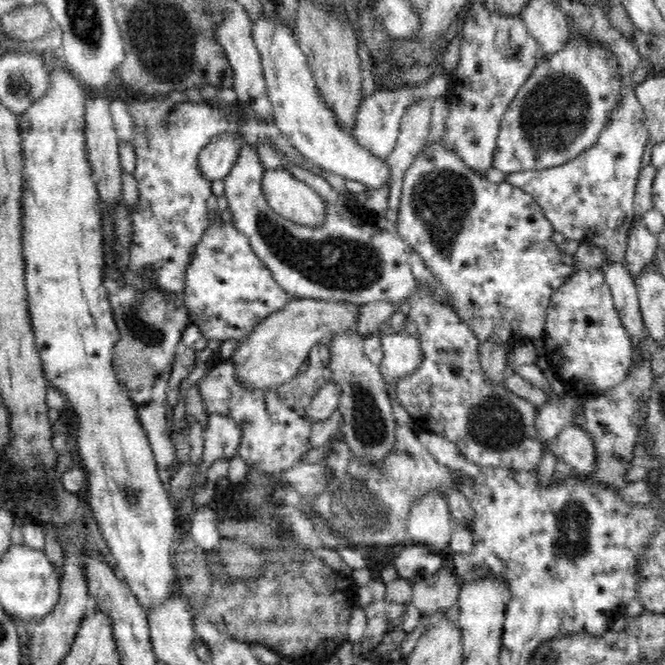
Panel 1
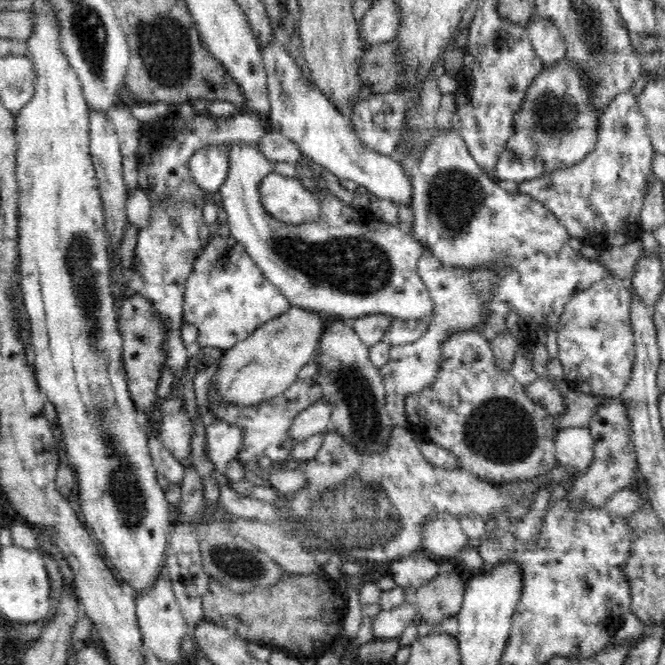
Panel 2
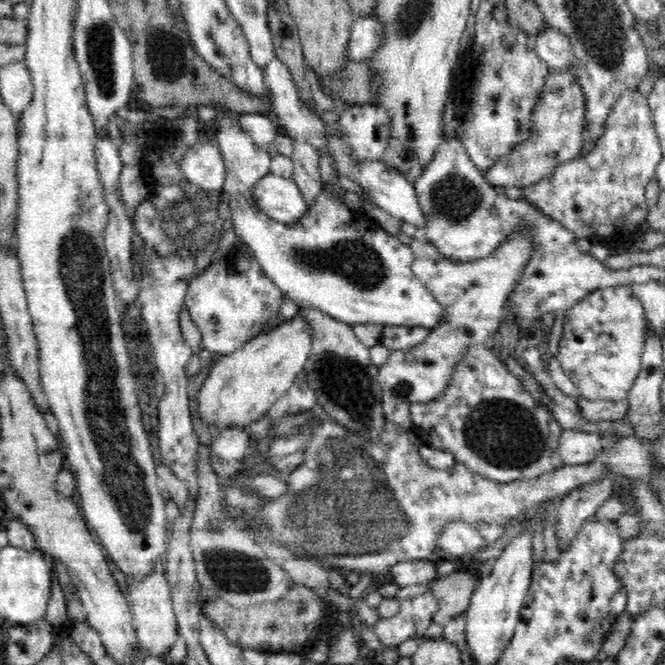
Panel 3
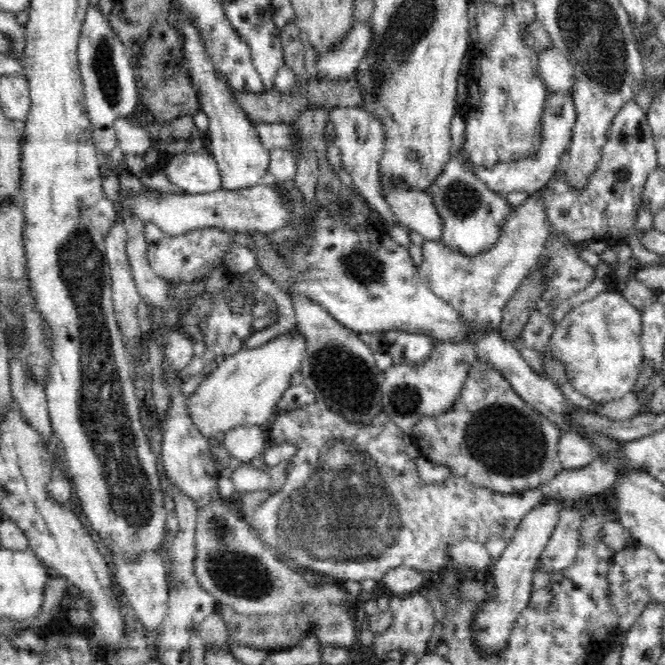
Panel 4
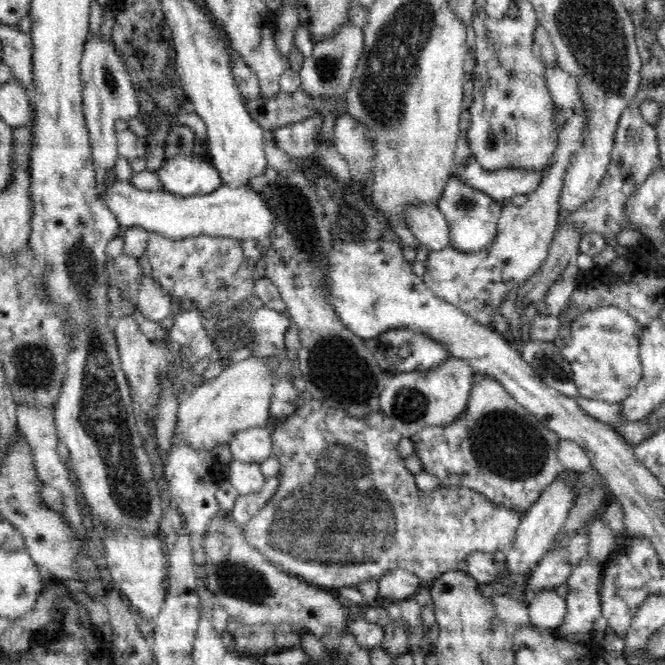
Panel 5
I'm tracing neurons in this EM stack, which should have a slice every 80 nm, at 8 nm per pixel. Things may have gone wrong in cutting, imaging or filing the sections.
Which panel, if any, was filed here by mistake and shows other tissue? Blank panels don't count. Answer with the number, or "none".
none

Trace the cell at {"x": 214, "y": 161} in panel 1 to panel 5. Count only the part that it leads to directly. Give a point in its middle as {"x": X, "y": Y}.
{"x": 192, "y": 175}

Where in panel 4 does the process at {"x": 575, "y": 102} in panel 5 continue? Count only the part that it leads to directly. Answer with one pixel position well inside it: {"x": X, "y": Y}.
{"x": 555, "y": 68}

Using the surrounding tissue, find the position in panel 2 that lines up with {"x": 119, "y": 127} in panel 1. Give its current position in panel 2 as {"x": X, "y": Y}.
{"x": 117, "y": 126}

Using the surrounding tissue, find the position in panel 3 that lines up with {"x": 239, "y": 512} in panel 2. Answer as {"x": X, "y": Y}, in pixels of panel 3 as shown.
{"x": 236, "y": 517}

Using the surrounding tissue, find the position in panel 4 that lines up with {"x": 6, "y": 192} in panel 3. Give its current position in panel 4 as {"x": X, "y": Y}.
{"x": 7, "y": 190}

